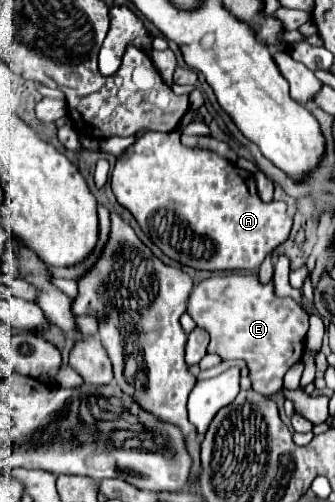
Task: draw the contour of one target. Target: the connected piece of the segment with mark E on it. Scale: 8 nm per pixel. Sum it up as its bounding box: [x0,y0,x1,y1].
[188,272,308,395]

